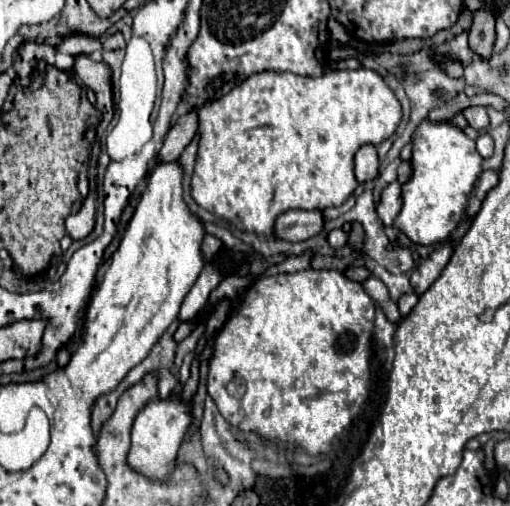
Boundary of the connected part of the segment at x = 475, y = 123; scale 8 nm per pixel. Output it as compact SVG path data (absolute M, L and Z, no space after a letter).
M467 107L467 109L463 109L463 115L473 129L481 129L481 127L489 125L489 119L487 119L487 113L483 107Z

